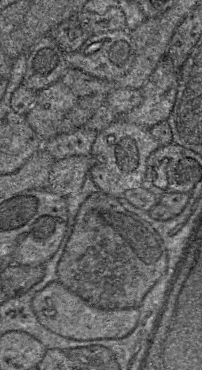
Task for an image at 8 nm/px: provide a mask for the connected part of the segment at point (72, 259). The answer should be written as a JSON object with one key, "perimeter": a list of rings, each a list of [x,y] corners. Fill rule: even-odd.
{"perimeter":[[[98,192],[98,195],[93,195],[82,204],[75,217],[73,230],[65,251],[57,266],[57,276],[60,284],[80,296],[87,303],[101,309],[138,308],[147,292],[163,276],[167,269],[167,253],[160,236],[153,228],[144,226],[141,222],[131,217],[121,204],[121,200],[124,199],[117,199]]]}

